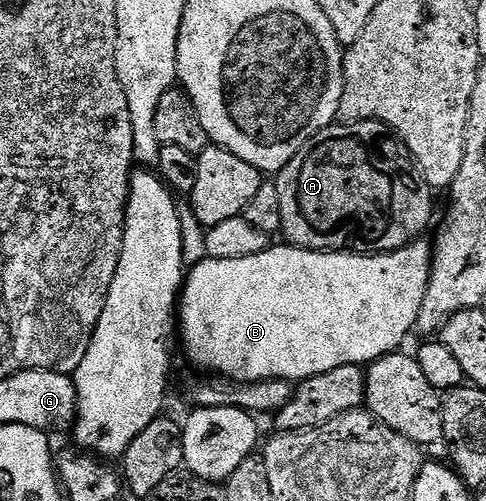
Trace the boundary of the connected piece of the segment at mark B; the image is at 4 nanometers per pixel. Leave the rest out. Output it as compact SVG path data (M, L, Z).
M425 240L410 242L409 245L393 250L389 254L354 254L352 252L322 252L319 250L302 250L292 244L284 244L285 246L270 245L269 249L259 252L255 256L243 256L243 260L215 260L211 257L206 257L200 264L192 267L186 273L183 279L183 285L179 295L179 338L185 341L185 350L189 353L189 358L197 366L202 366L205 370L210 370L210 375L220 376L222 379L228 379L234 383L250 383L250 382L267 382L270 380L280 380L290 384L304 382L306 378L322 374L323 372L331 372L331 368L339 368L340 366L359 366L364 367L366 364L374 362L376 358L382 358L385 354L392 354L400 351L401 346L405 342L405 337L410 333L414 333L417 325L417 317L419 316L419 308L423 304L423 296L427 292L427 284L429 283L429 268L433 264L433 255L431 253L430 243Z

